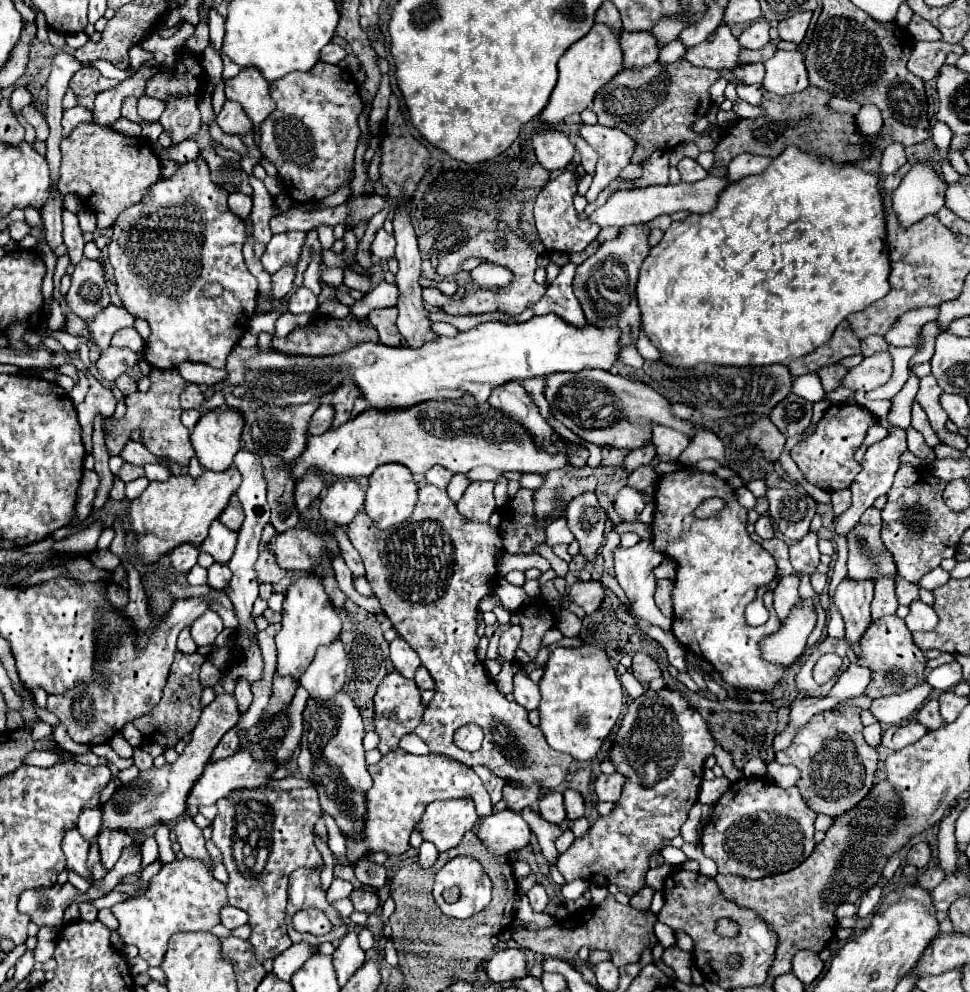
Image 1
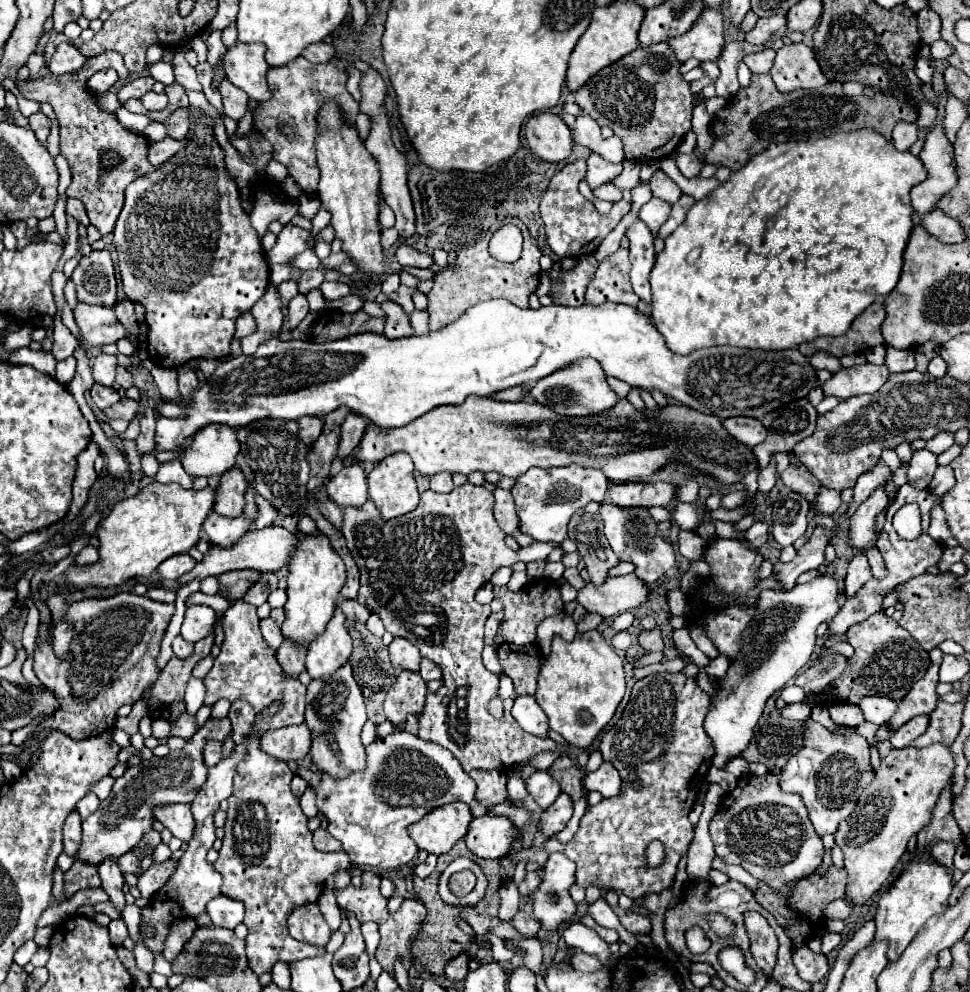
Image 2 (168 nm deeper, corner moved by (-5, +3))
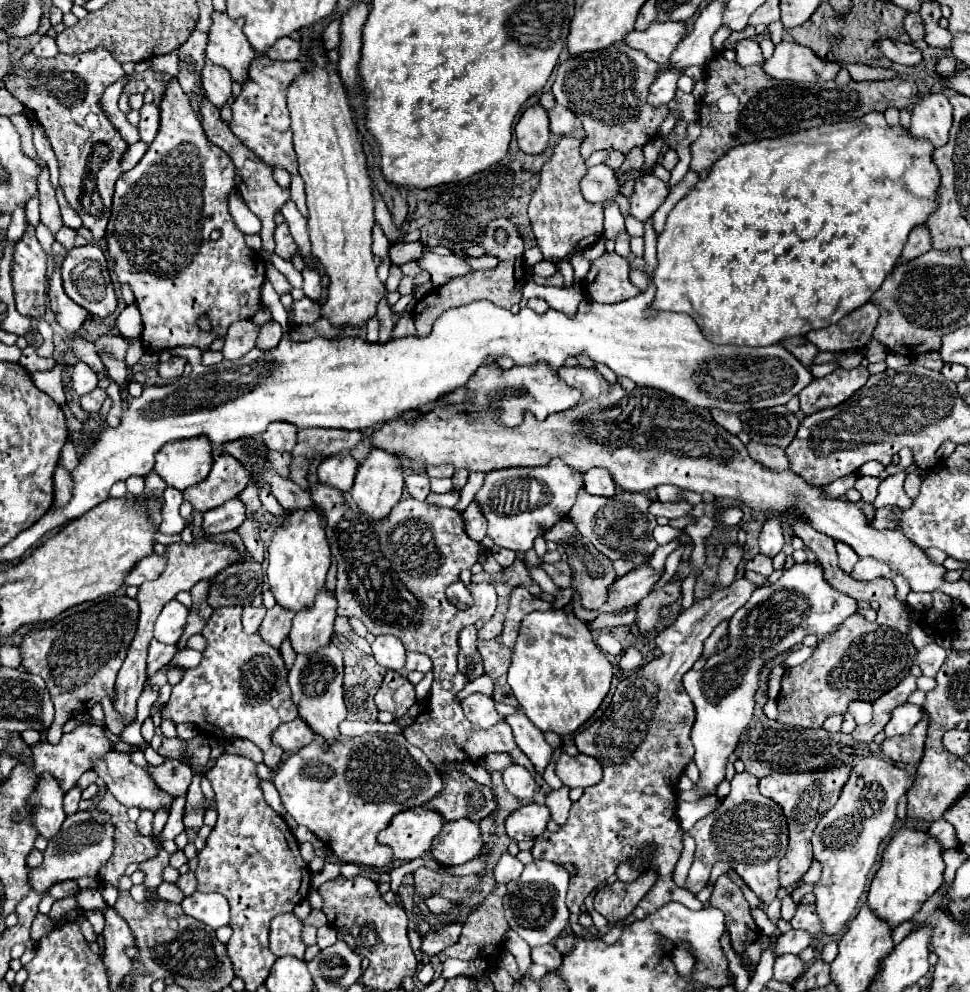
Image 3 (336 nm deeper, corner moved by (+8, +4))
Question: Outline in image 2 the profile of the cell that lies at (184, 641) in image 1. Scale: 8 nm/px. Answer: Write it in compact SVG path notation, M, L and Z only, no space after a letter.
M178 635L178 637L172 641L172 649L174 649L174 655L176 655L176 657L186 659L186 657L192 653L194 645L192 645L192 643L188 643L188 641L184 641L184 639Z

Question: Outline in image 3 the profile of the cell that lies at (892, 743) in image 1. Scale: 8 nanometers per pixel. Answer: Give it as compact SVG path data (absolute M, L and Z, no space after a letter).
M903 704L899 708L895 708L889 724L885 726L885 734L891 736L901 736L907 734L917 722L919 722L919 706L915 704Z

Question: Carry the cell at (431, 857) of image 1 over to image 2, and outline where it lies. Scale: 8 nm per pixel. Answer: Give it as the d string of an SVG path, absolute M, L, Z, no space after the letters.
M428 855L428 859L426 859L422 865L418 865L418 867L414 869L414 875L426 879L426 877L434 871L434 867L436 867L436 855Z

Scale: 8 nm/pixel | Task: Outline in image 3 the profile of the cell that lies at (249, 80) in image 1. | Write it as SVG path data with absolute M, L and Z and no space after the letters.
M213 12L211 18L213 24L209 30L205 58L223 66L231 74L231 80L243 86L249 78L249 64L255 58L255 52L243 34L243 20L231 20L219 12Z

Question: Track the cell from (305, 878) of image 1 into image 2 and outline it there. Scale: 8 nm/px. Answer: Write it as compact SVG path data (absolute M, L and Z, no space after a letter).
M316 903L298 907L296 913L288 917L288 931L294 939L316 945L316 947L324 947L332 935Z

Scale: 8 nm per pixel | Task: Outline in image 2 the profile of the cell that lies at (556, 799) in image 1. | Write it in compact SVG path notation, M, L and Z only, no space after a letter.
M546 771L532 773L526 779L526 789L542 809L548 809L560 795L560 785Z

